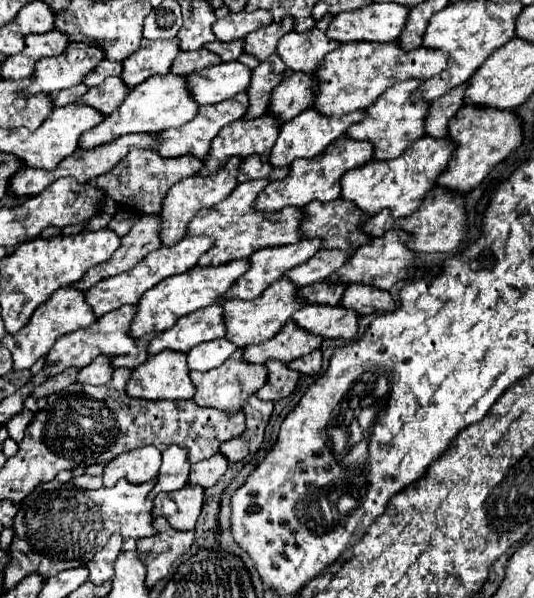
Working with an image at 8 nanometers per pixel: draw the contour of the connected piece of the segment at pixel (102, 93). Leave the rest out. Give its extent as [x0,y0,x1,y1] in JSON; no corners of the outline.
[81,77,131,115]

